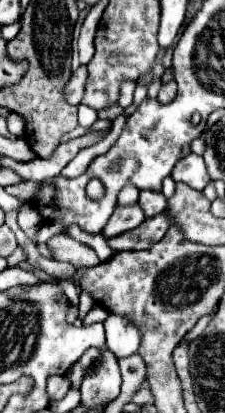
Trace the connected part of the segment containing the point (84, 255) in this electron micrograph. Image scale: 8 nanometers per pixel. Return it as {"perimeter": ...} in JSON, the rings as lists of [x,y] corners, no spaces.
{"perimeter":[[[57,233],[55,237],[51,237],[47,241],[47,247],[49,247],[53,259],[67,261],[67,263],[71,263],[77,269],[79,267],[93,267],[93,265],[99,263],[99,257],[97,257],[97,253],[91,247],[75,241],[67,233]]]}

